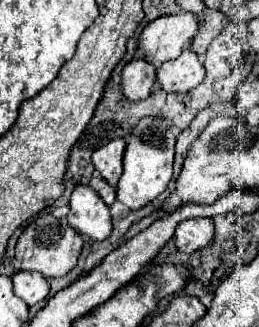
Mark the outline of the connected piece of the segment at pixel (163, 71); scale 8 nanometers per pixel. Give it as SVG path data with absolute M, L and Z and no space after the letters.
M182 50L176 60L168 60L158 66L156 80L166 92L188 92L204 80L204 66L192 50Z

